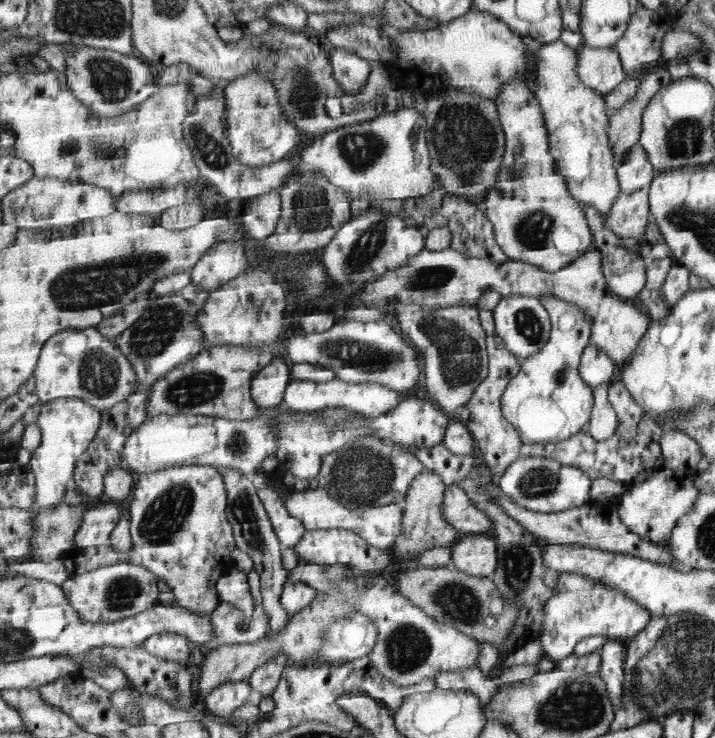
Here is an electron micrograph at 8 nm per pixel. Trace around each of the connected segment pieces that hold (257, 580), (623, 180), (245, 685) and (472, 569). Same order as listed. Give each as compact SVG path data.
M253 571L248 576L255 600L254 610L251 614L244 613L236 605L221 600L220 606L211 614L215 638L209 644L209 650L221 645L256 643L269 632L269 613L264 607L261 573Z
M641 143L631 147L625 163L618 168L620 186L623 193L631 194L641 189L649 189L658 173Z
M247 680L223 683L206 696L205 708L215 716L229 717L252 697L252 684Z
M484 533L462 535L452 552L452 566L471 576L492 577L497 570L497 541Z

